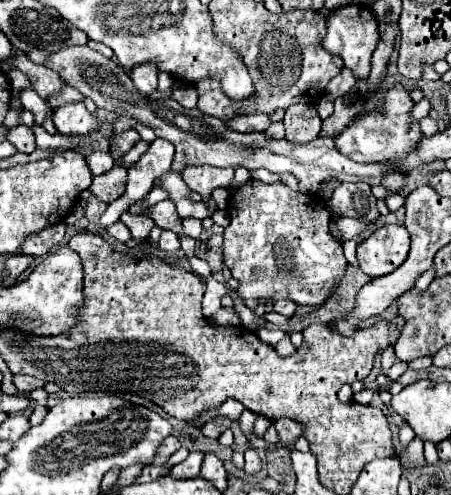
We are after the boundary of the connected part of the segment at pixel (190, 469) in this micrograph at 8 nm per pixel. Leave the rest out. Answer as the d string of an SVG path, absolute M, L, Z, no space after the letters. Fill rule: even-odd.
M192 451L184 463L176 465L170 469L170 475L174 479L194 479L200 475L200 465L202 465L202 459L204 459L204 453L198 453L198 451Z

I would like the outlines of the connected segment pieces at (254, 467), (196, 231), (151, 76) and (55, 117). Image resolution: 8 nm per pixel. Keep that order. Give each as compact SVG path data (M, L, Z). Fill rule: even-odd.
M248 449L244 455L246 455L246 465L244 465L244 471L246 471L248 475L258 473L258 471L260 471L260 457L256 455L256 451L254 451L254 449Z
M190 217L190 219L184 219L184 235L190 235L194 239L198 239L202 233L202 221Z
M154 61L132 67L130 77L142 95L150 95L158 85L158 67Z
M66 103L52 111L52 121L62 135L86 135L98 129L94 115L84 103Z

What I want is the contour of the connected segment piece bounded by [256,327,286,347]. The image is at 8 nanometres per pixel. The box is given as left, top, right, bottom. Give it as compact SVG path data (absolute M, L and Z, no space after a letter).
M262 327L262 329L258 329L256 331L256 335L264 341L264 343L268 343L268 345L276 345L286 333L284 331L280 331L280 329L266 329L266 327Z

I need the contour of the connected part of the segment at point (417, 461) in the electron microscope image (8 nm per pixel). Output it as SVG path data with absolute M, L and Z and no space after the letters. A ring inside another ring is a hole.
M414 437L410 441L410 445L406 447L406 450L401 453L396 453L395 458L402 464L404 470L410 470L409 467L405 467L408 462L412 462L412 465L422 465L424 463L424 455L422 455L422 441L418 437Z

